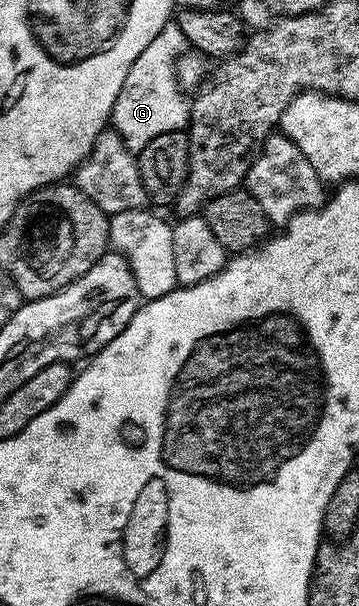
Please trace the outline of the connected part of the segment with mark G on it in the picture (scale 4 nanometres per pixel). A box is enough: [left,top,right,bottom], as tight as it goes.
[110,21,190,155]

